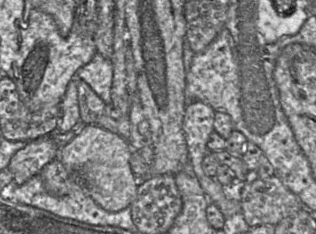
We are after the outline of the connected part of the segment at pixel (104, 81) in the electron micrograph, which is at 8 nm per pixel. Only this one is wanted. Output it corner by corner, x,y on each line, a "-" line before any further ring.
96,53
89,63
77,71
76,78
87,83
105,104
111,105
111,87
113,82
113,64
111,59
105,59
102,55

